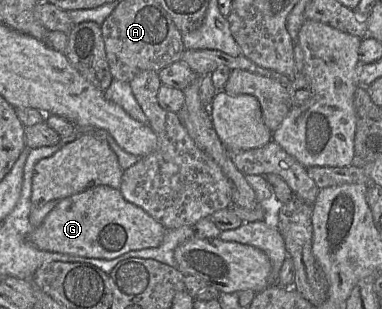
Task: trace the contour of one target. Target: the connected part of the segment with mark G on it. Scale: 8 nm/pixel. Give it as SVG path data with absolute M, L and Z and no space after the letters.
M96 186L58 201L43 223L29 234L29 241L43 251L110 260L129 251L158 247L165 232L166 229L161 223L141 207L126 201L118 189Z

